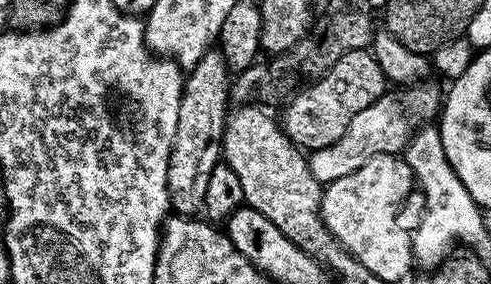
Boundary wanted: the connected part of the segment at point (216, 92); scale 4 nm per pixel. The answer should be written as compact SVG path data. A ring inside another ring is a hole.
M211 50L205 52L200 62L189 69L182 85L182 97L180 98L180 118L176 122L176 138L172 142L170 161L168 162L168 194L170 195L170 207L179 216L197 217L204 209L204 194L208 191L212 170L223 159L222 135L225 133L228 109L230 101L230 85L232 72L227 67L221 51Z

